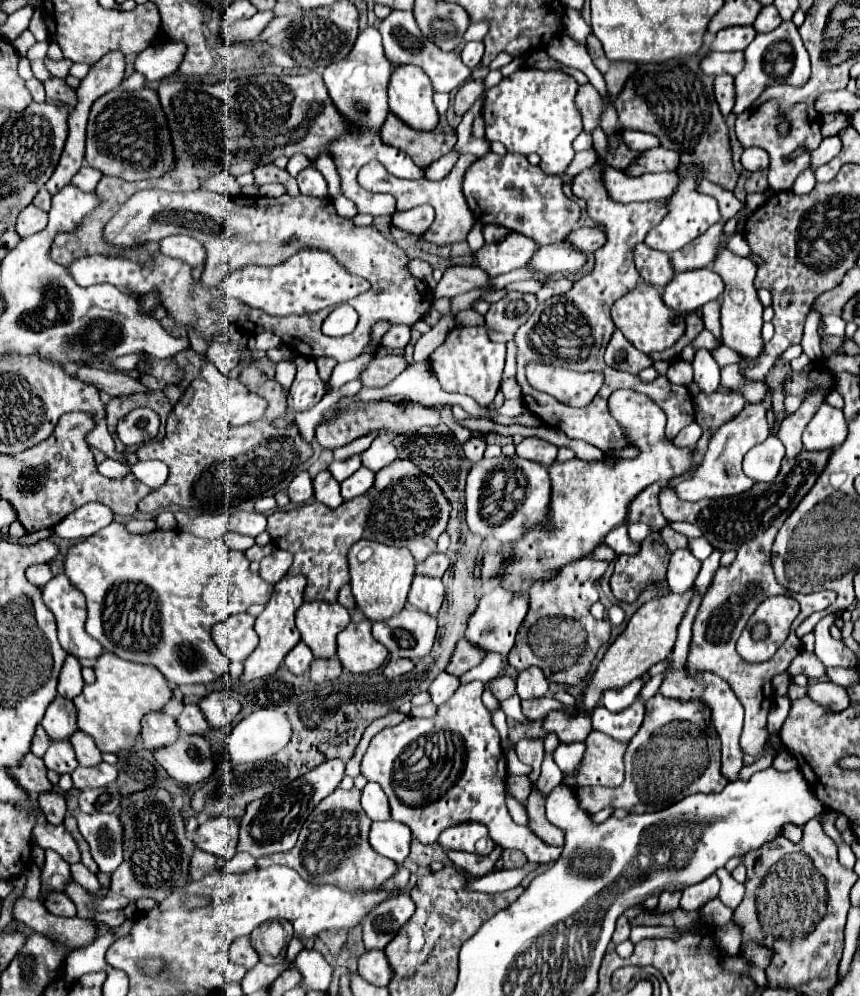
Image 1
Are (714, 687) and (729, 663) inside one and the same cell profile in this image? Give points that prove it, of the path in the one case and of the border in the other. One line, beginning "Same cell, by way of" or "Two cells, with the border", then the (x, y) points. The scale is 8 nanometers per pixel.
Two cells, with the border (685, 668), (688, 675), (710, 672), (727, 681), (727, 684), (729, 684), (744, 708), (744, 726), (740, 735), (740, 745), (744, 753)

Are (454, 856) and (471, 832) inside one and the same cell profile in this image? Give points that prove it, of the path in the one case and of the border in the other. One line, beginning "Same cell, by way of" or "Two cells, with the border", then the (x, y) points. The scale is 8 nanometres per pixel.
Two cells, with the border (446, 851), (458, 849), (458, 851), (470, 852), (480, 854), (481, 856), (486, 856), (491, 854), (491, 852), (495, 850), (497, 844)

